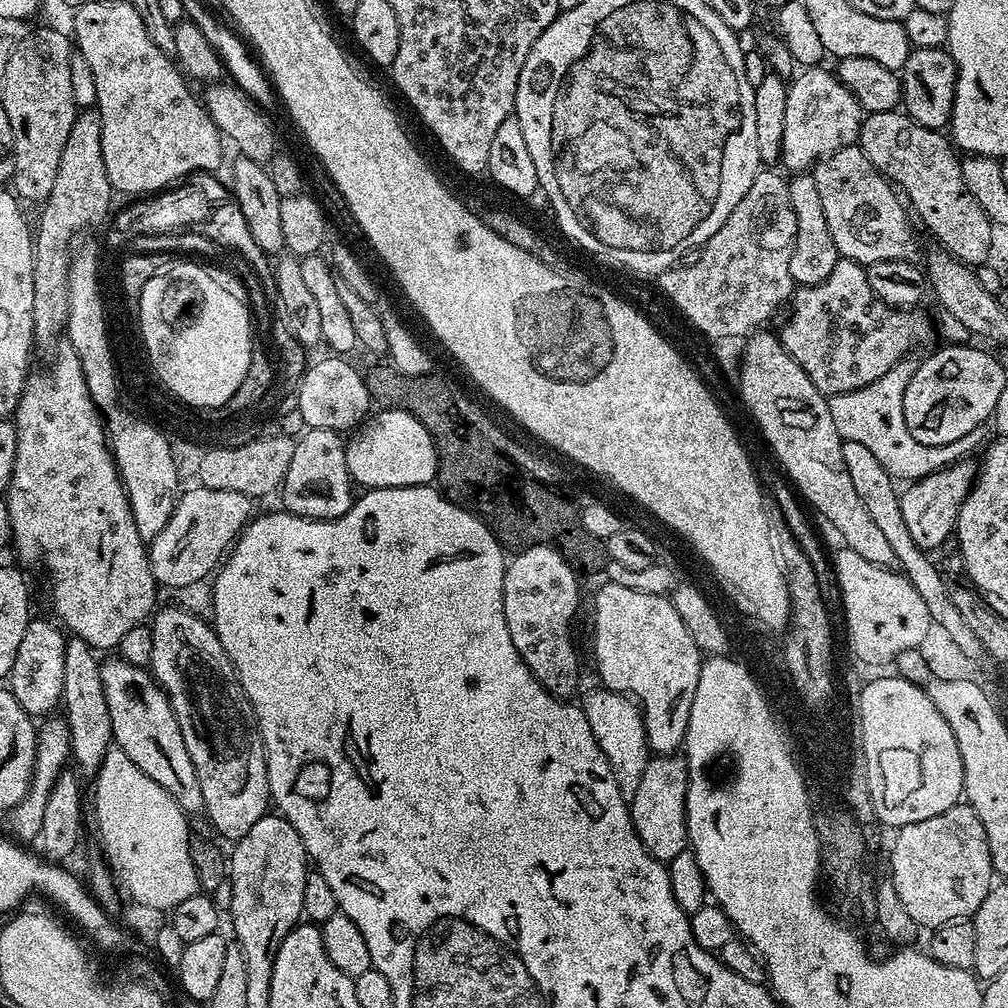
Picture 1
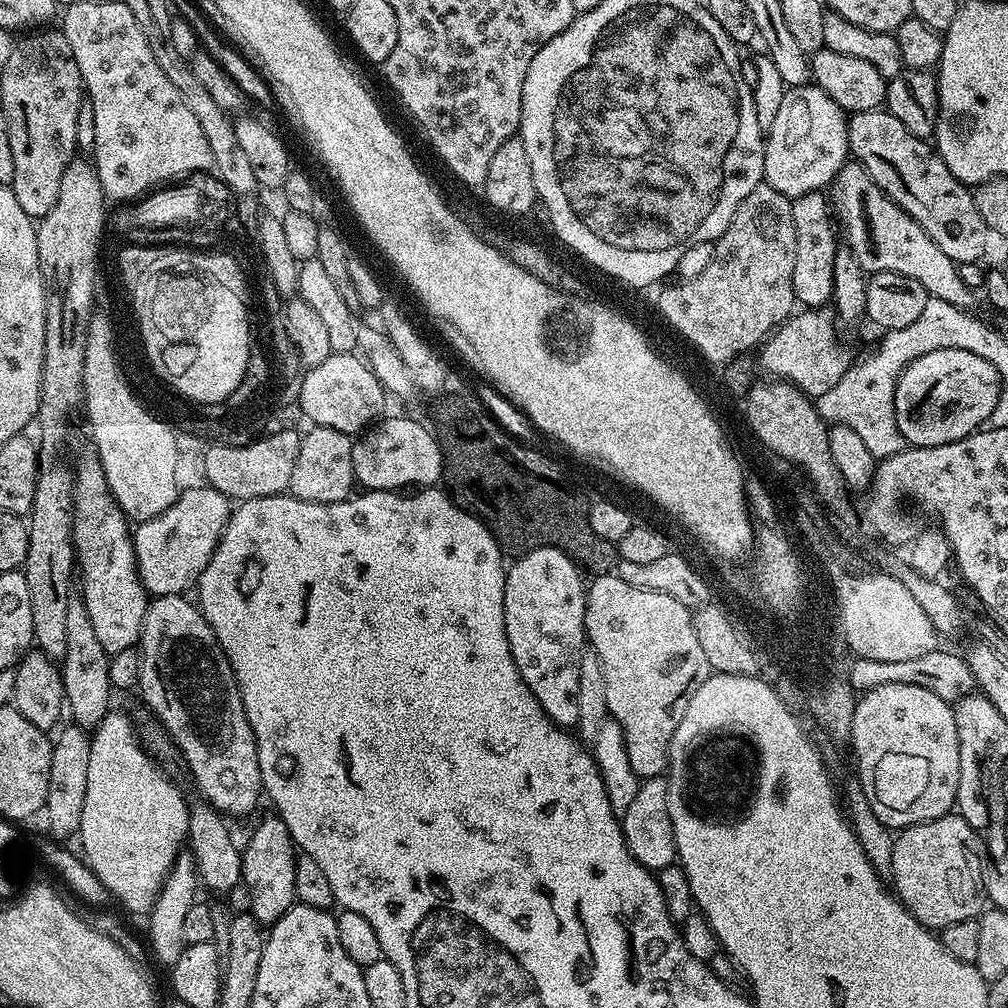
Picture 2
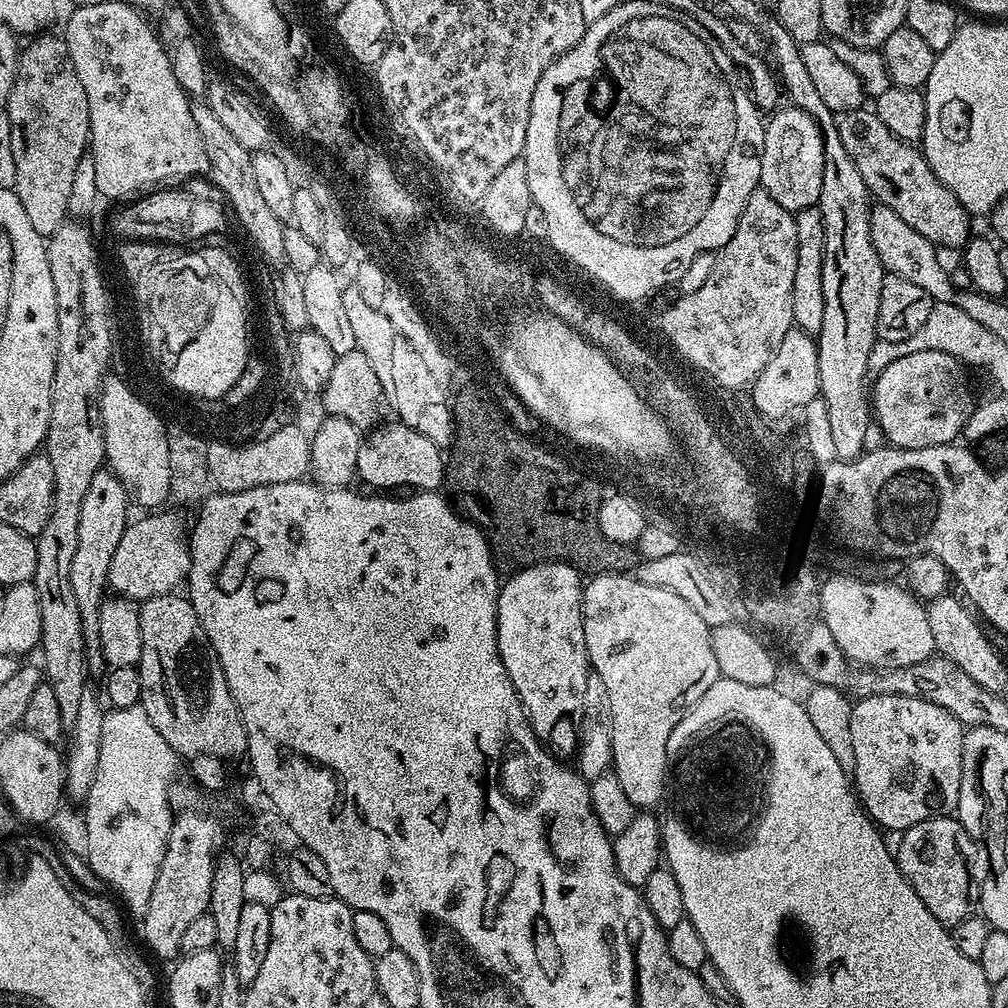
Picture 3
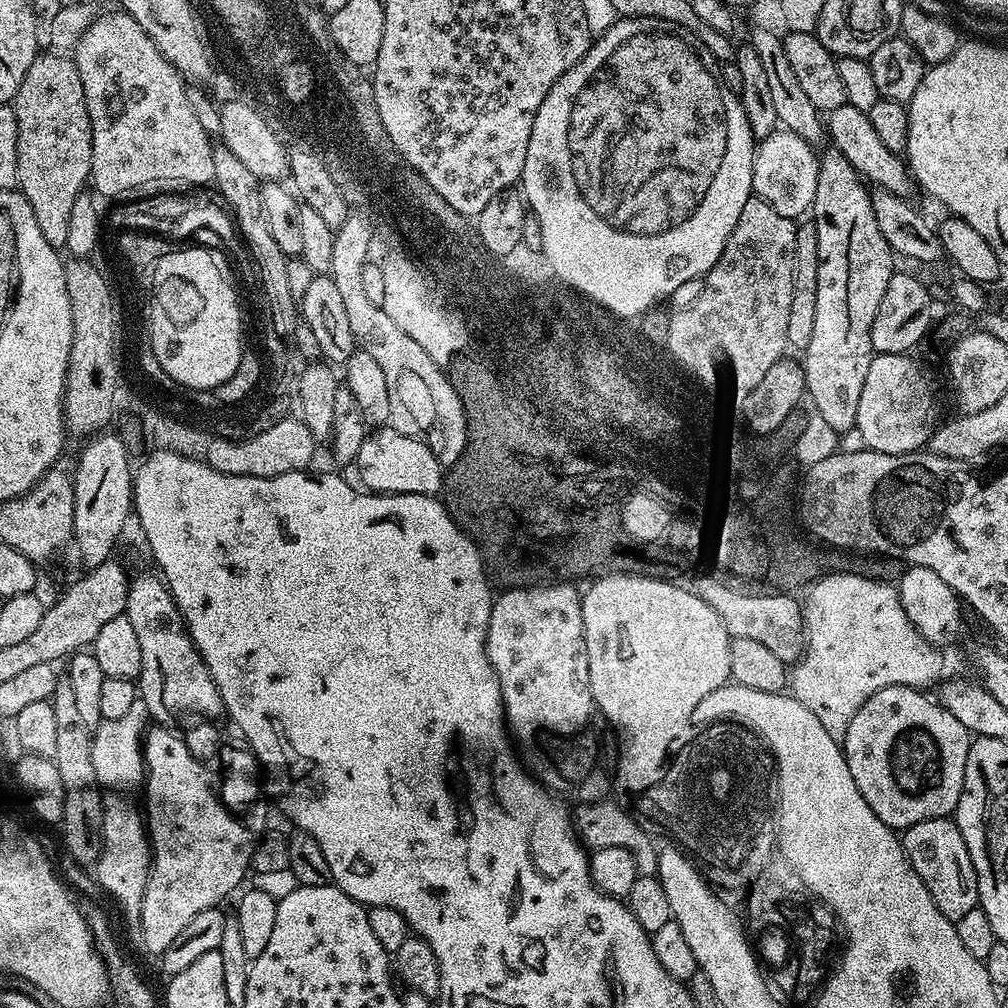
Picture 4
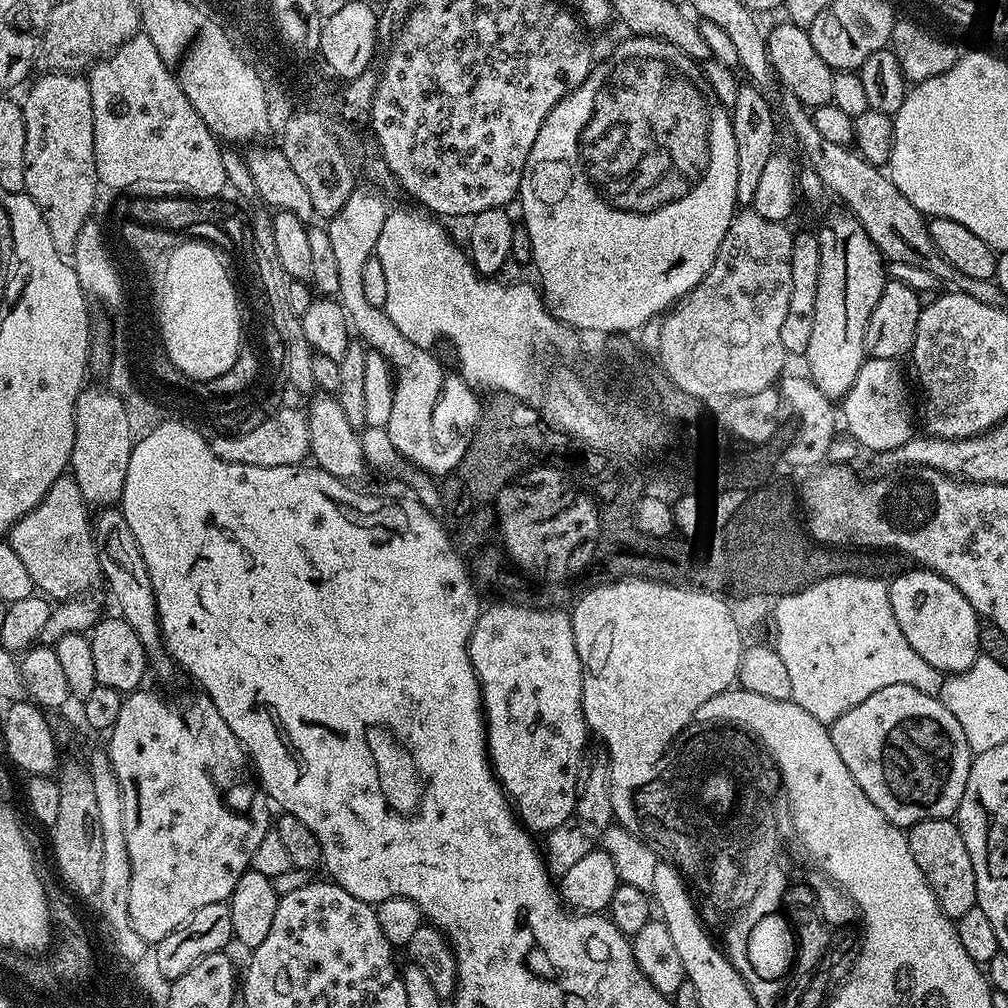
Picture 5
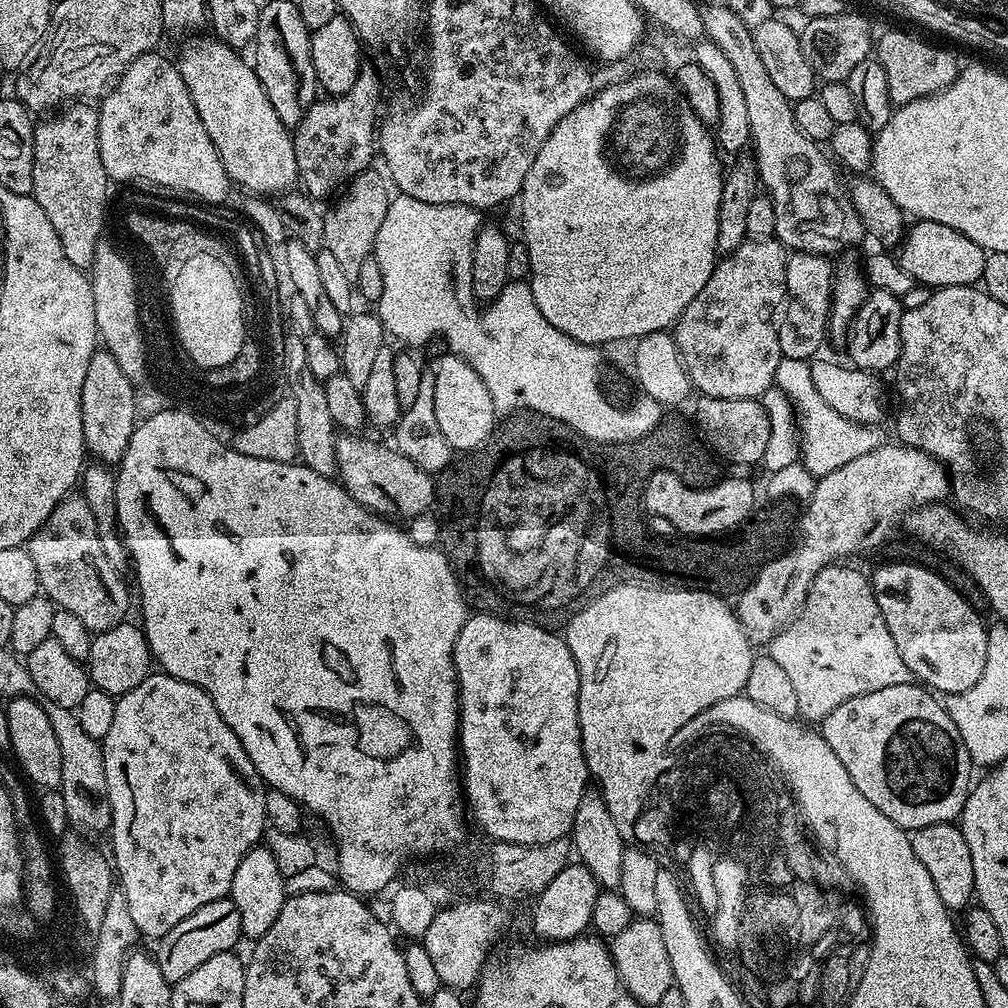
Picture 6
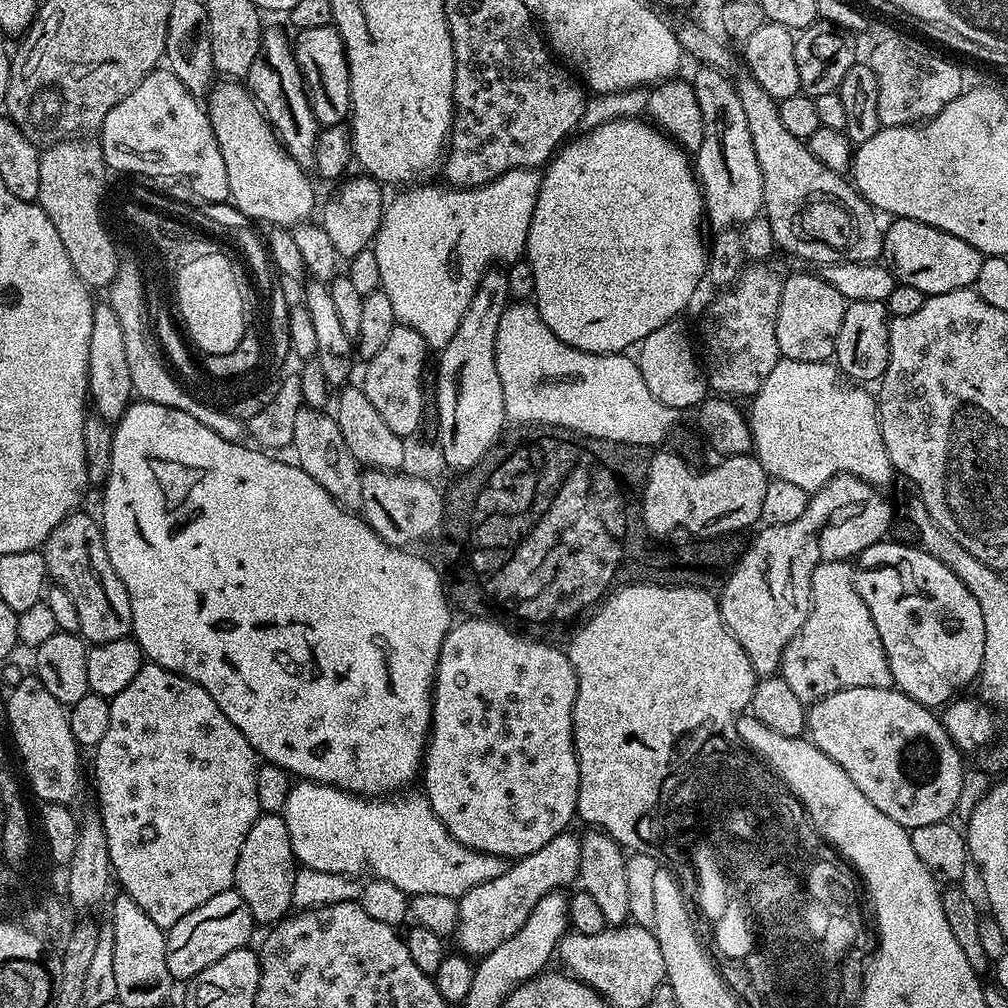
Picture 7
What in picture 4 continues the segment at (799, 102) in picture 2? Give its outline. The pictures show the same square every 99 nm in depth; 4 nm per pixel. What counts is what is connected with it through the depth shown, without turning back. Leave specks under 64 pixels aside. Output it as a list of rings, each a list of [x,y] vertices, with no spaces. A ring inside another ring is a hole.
[[[775,130],[759,141],[754,158],[752,171],[752,190],[760,196],[782,218],[797,218],[811,209],[814,202],[814,190],[818,190],[818,170],[820,169],[820,156],[813,145],[808,144],[794,132]]]

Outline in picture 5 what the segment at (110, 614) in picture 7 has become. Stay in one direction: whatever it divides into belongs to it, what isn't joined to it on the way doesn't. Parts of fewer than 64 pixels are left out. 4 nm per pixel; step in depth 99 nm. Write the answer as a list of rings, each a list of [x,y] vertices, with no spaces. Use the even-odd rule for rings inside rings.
[[[70,474],[60,476],[46,490],[42,502],[27,512],[21,520],[9,529],[6,543],[12,547],[14,554],[26,565],[32,579],[33,589],[43,594],[49,601],[63,602],[83,597],[96,583],[101,583],[100,550],[96,546],[94,524],[90,519],[90,506],[82,498],[82,490],[78,490],[78,482]]]

